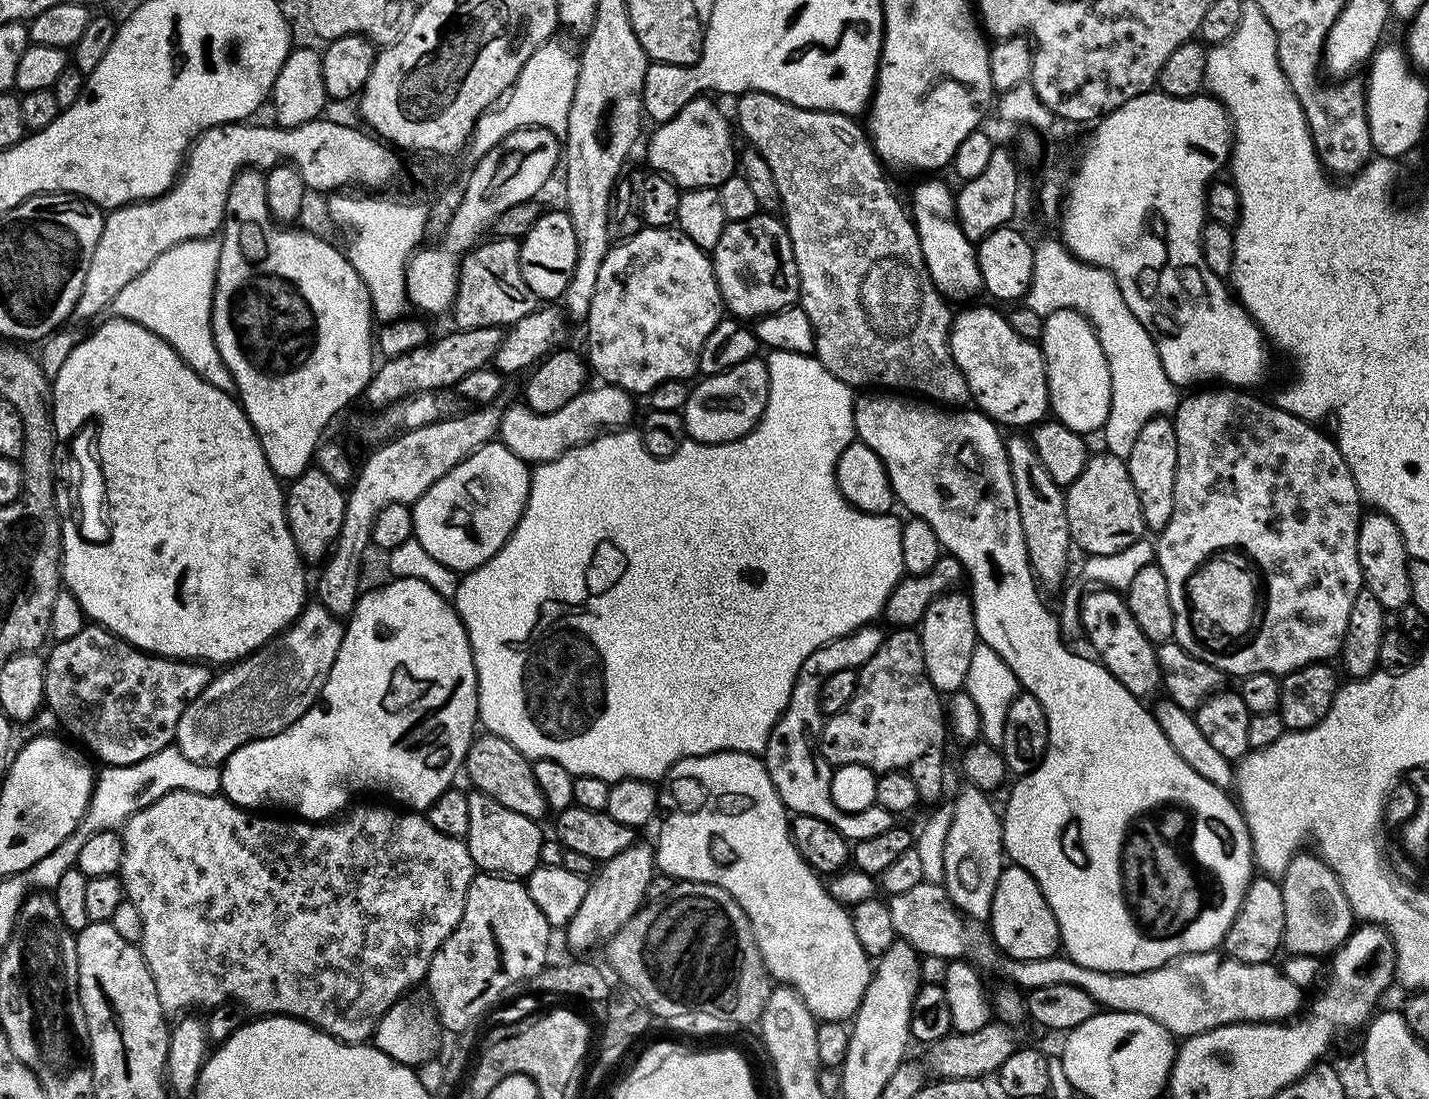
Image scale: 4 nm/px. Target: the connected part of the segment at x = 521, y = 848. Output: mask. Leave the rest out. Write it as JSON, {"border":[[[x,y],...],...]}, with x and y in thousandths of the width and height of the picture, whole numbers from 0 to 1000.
{"border":[[[332,719],[328,721],[328,729],[329,730],[329,755],[326,767],[329,773],[329,781],[332,781],[336,793],[368,799],[374,790],[379,789],[378,774],[382,761],[381,758],[378,758],[379,751],[376,747],[368,744],[365,741],[360,741],[360,737],[346,730],[346,726]]]}

